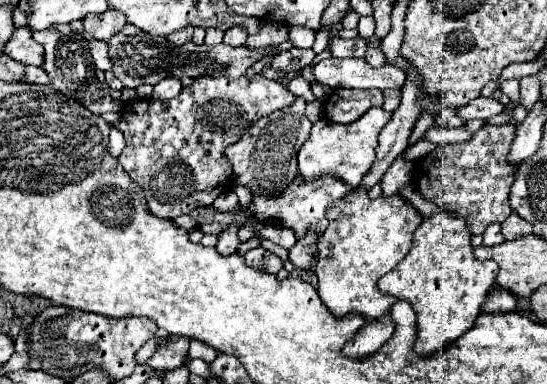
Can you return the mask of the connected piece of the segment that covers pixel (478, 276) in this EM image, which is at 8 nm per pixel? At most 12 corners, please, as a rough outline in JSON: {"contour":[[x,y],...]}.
{"contour":[[449,210],[377,286],[409,300],[421,356],[475,324],[497,264]]}

